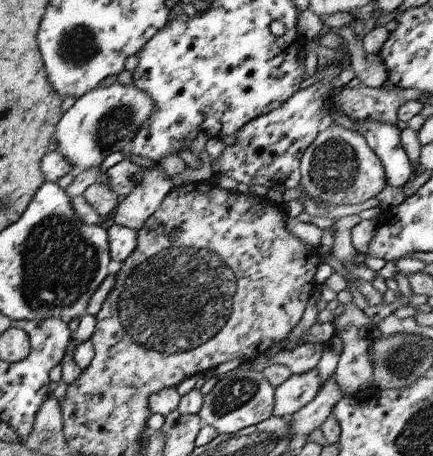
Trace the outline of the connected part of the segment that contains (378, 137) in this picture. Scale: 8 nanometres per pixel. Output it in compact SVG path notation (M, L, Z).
M354 121L356 132L364 137L367 145L380 159L386 173L386 183L402 189L411 175L410 161L400 143L401 131L394 123L384 121Z

